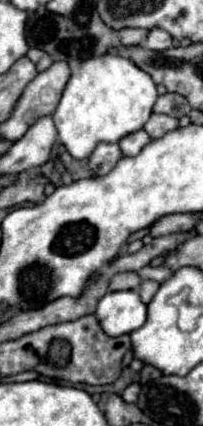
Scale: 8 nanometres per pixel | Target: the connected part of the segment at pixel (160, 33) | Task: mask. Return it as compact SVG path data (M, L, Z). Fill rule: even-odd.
M152 28L144 40L144 48L150 48L150 50L166 50L170 48L174 42L172 42L172 36L162 30L162 28Z

